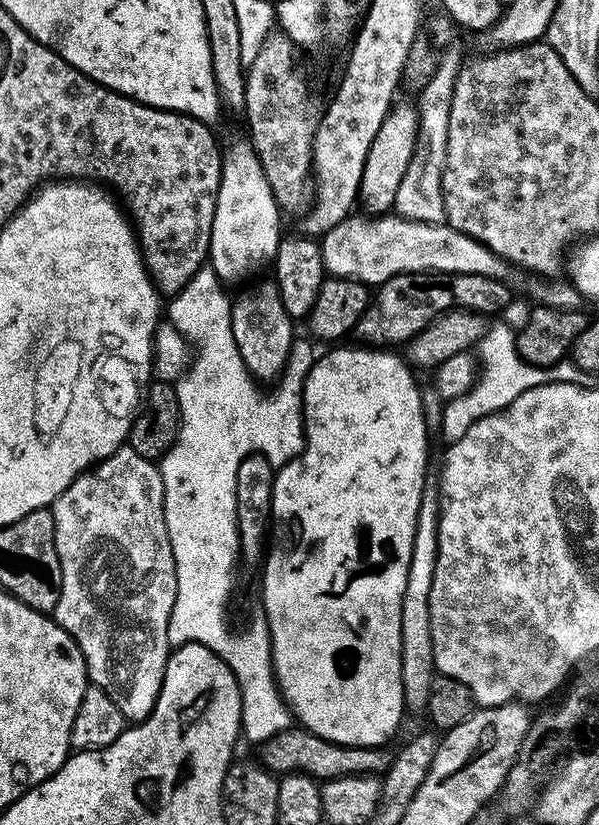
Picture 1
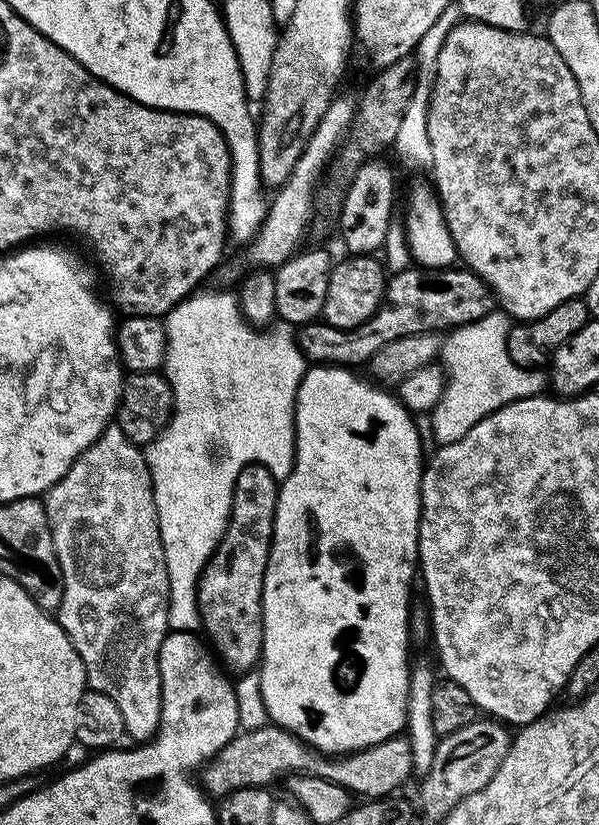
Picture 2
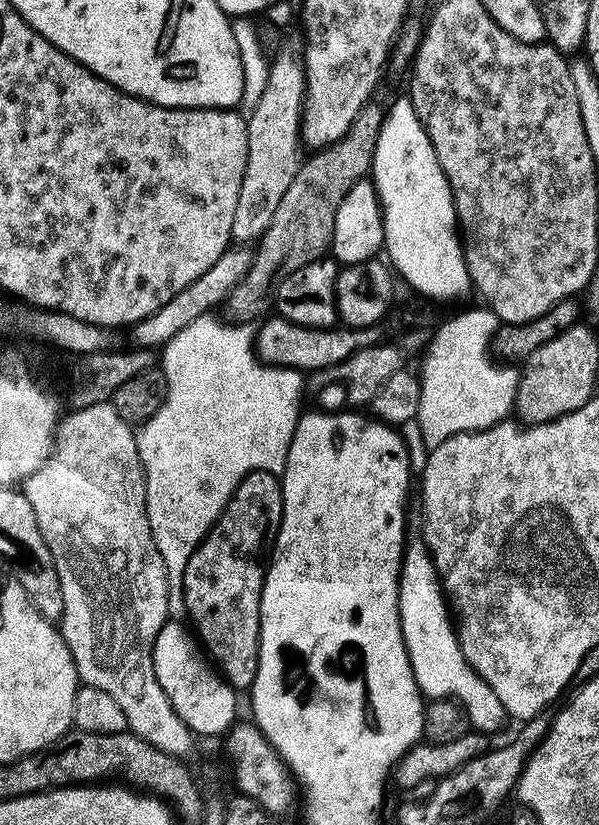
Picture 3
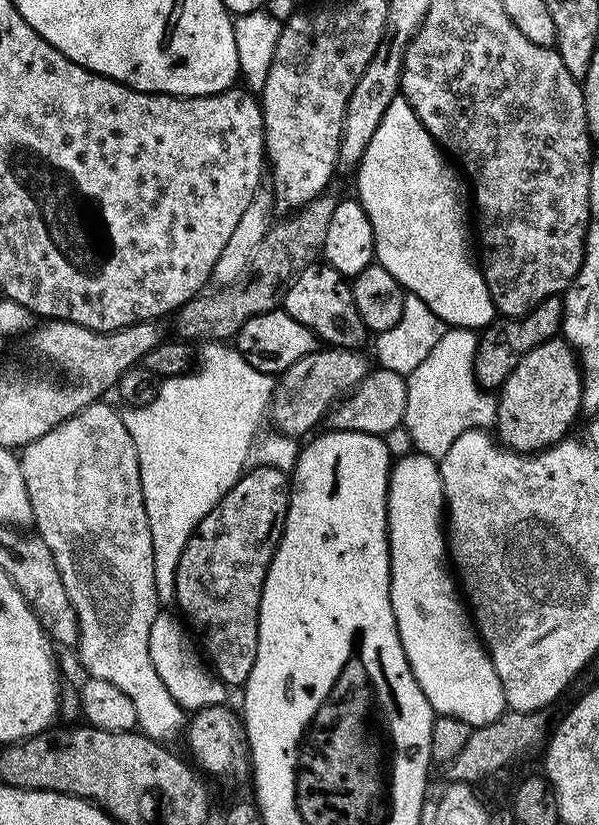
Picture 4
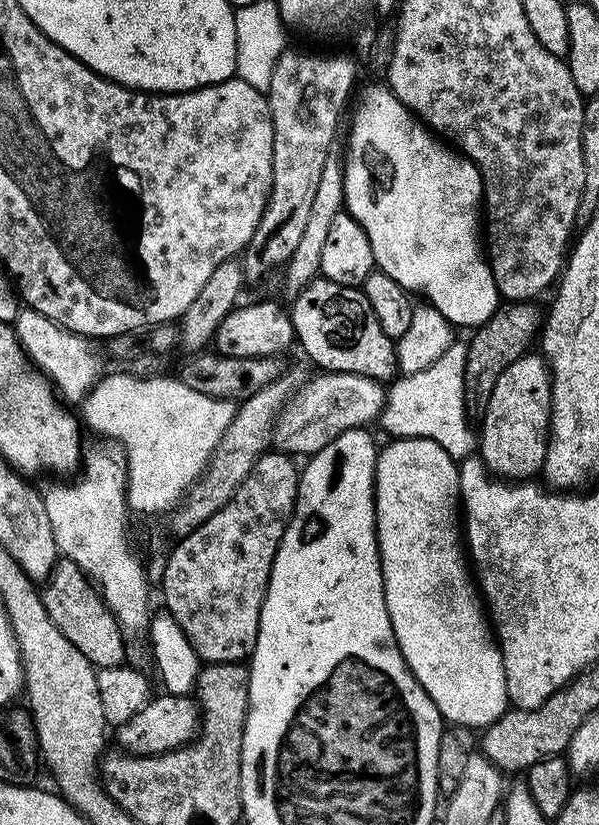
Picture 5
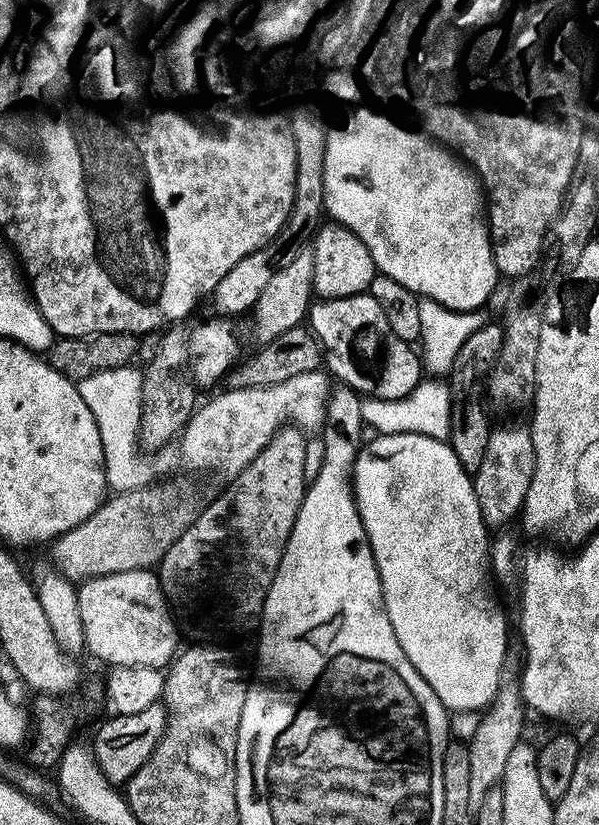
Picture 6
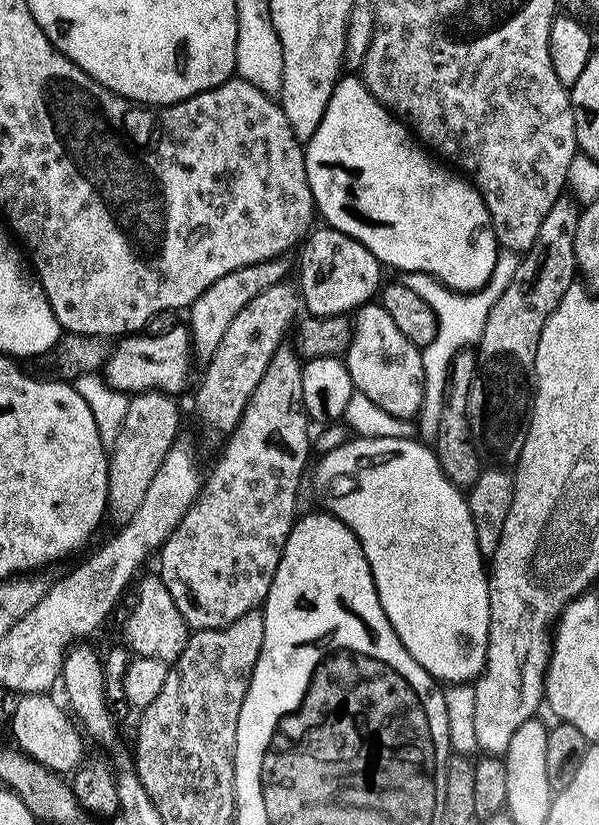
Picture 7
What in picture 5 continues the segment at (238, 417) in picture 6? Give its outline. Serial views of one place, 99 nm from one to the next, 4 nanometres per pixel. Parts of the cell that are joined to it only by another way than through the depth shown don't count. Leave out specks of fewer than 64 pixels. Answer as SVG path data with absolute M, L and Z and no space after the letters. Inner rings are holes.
M324 372L316 375L320 376L314 377L305 388L303 385L287 401L276 419L274 444L279 451L289 454L301 452L304 458L311 458L315 452L334 442L338 434L355 428L368 428L384 411L386 388L381 381L349 372Z

